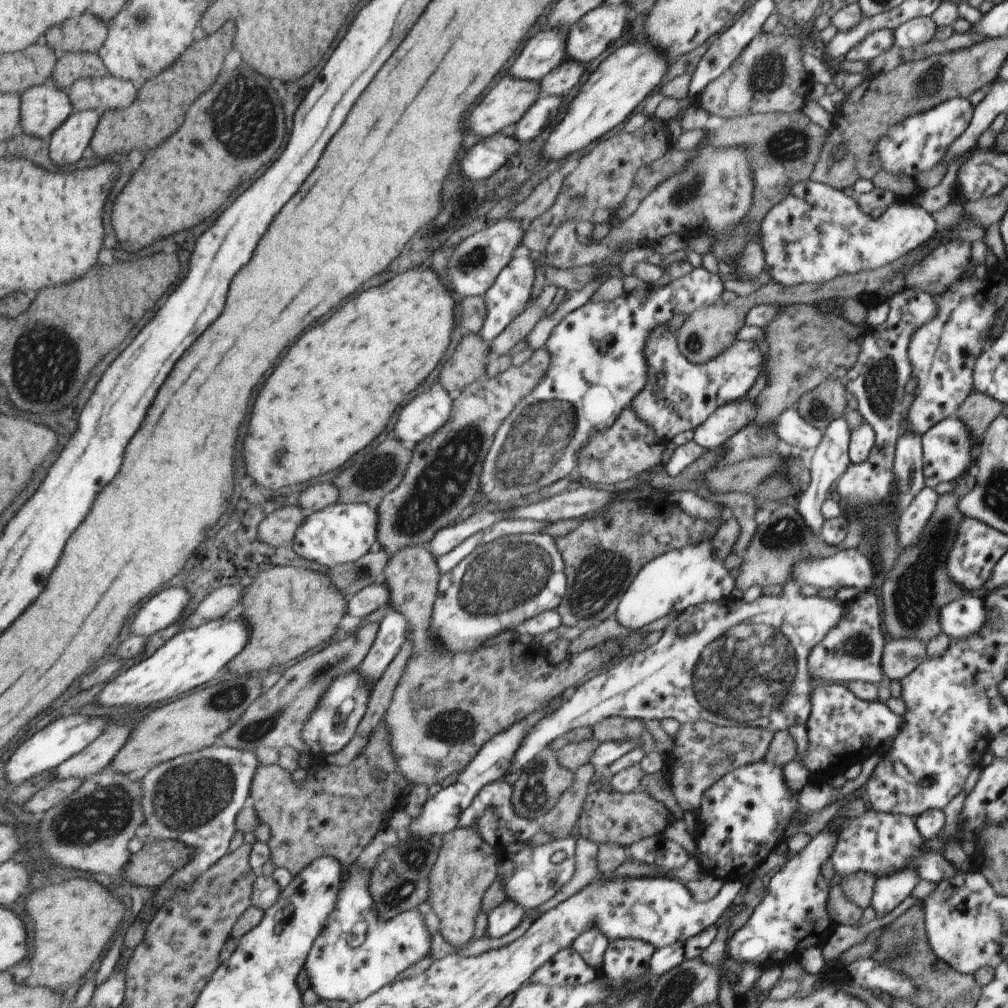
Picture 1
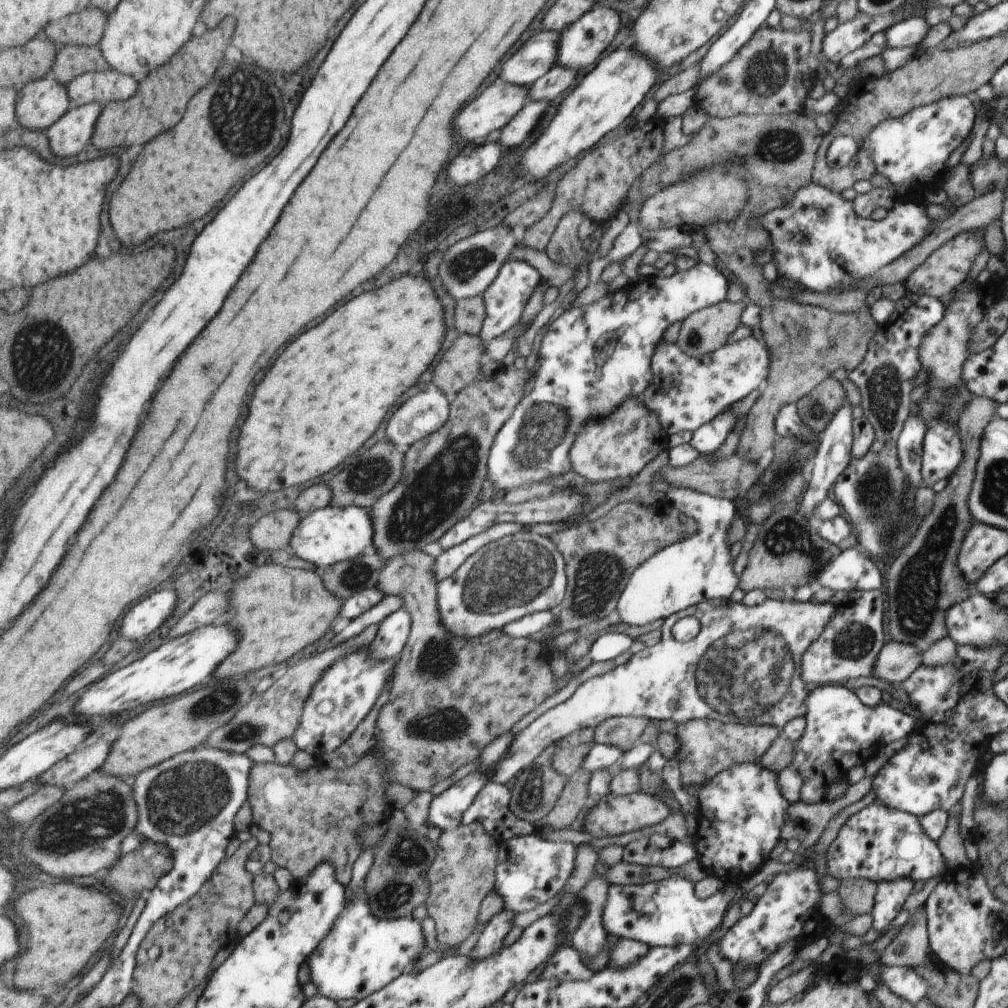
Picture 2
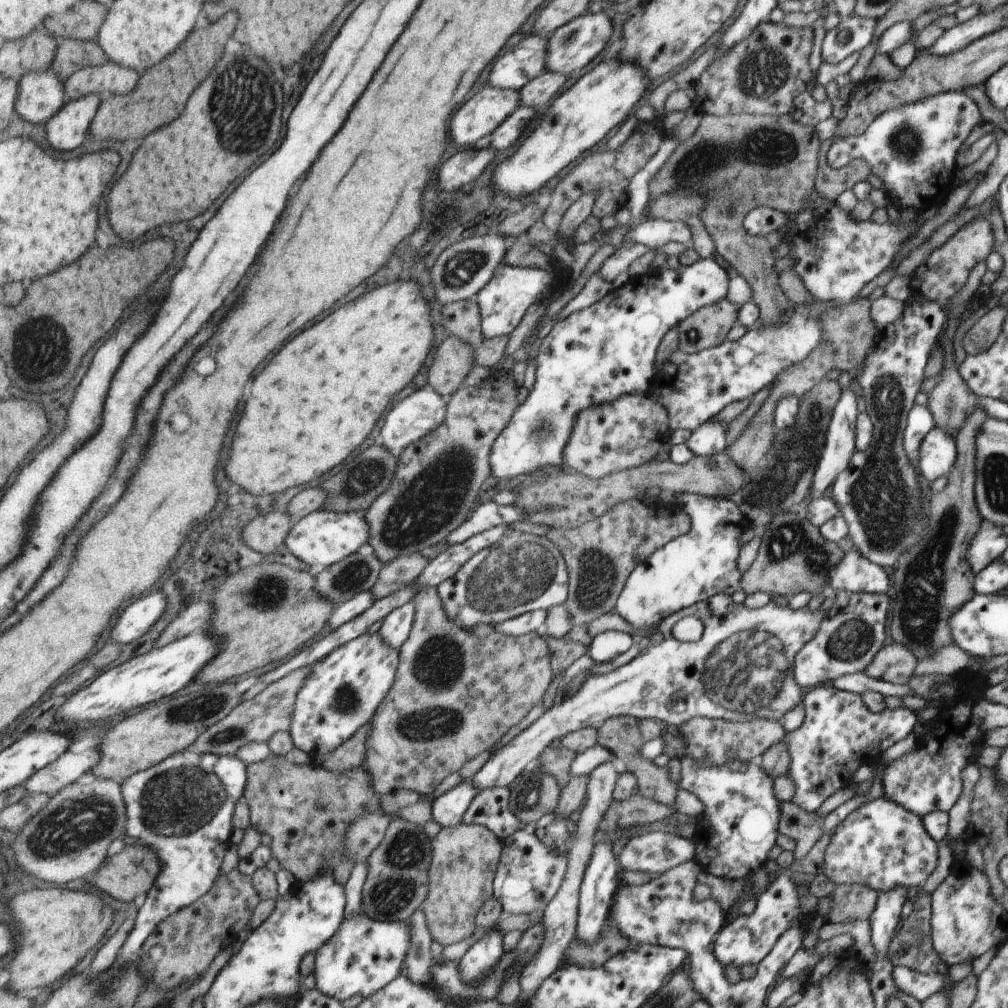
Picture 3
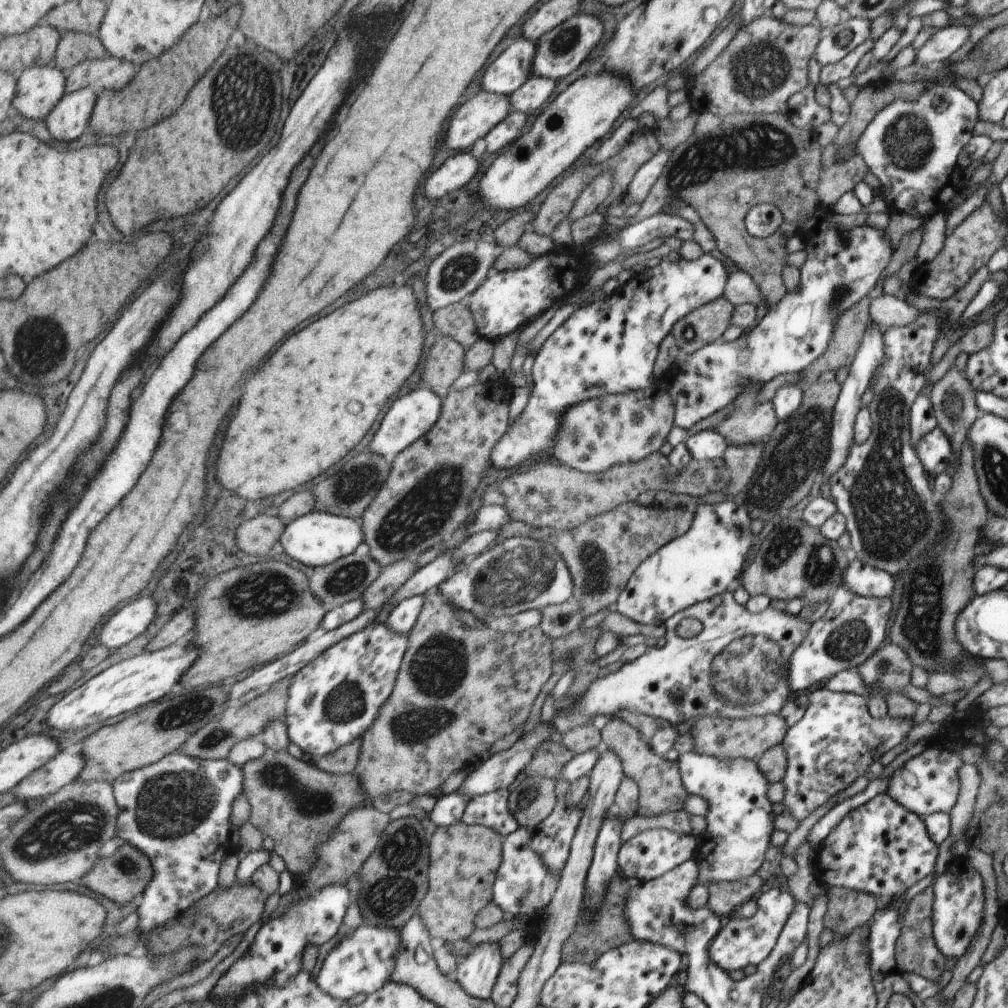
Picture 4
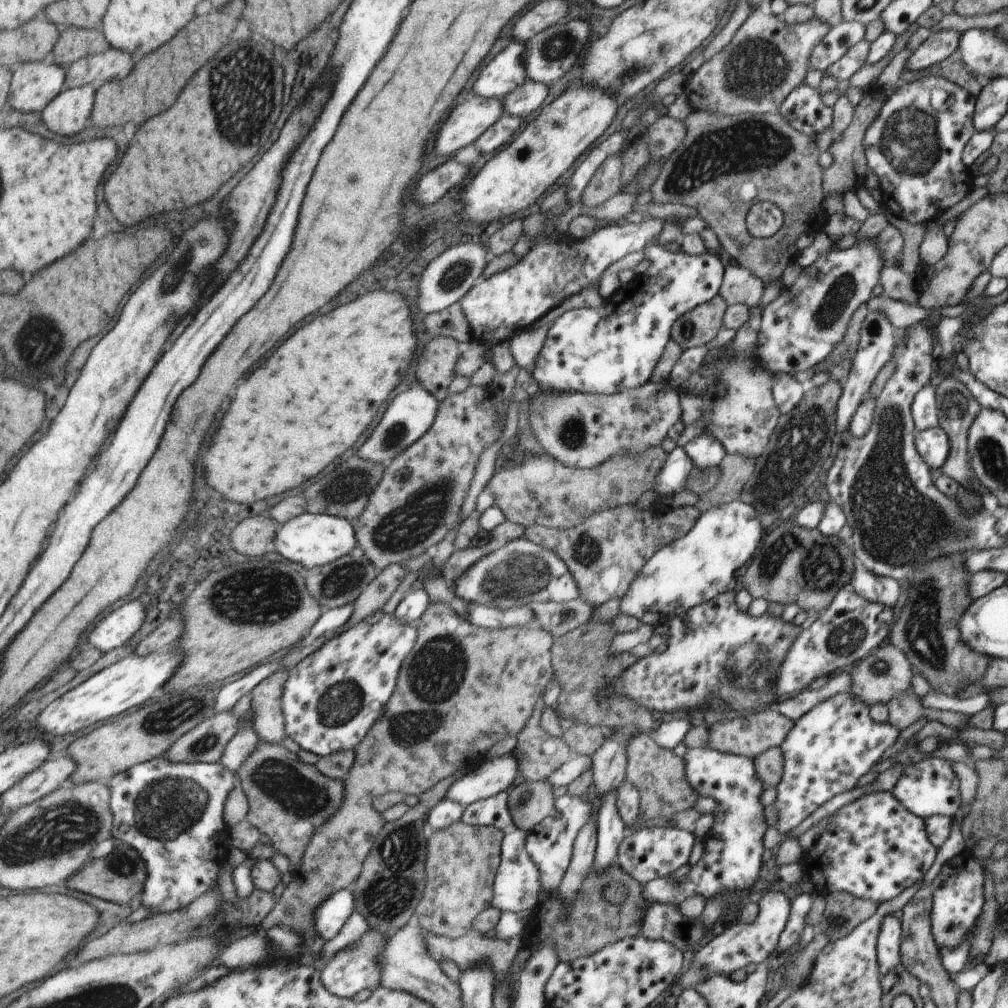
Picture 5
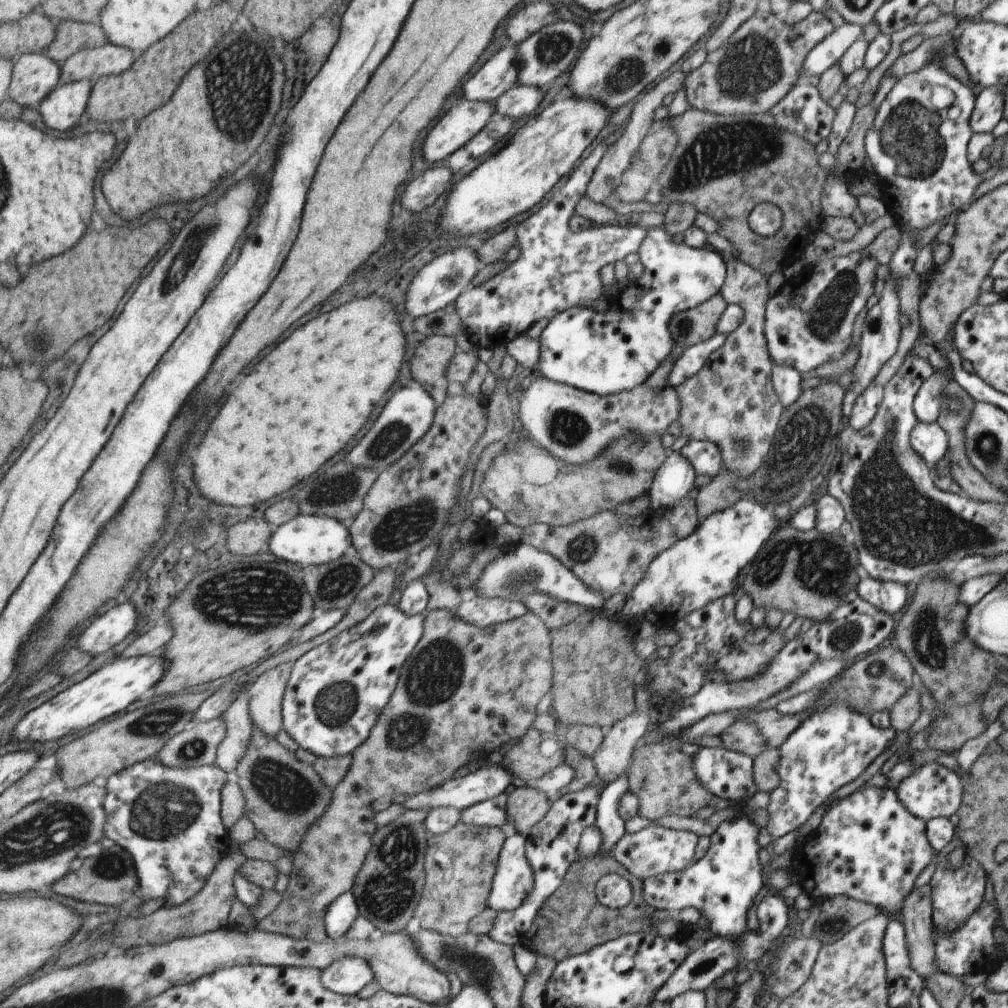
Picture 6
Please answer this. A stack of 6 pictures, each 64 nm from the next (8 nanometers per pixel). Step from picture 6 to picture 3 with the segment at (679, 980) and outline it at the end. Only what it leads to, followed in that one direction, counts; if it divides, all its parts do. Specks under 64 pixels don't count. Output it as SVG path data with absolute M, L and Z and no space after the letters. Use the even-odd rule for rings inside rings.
M783 872L774 876L772 882L757 895L756 910L750 916L740 915L726 926L716 936L712 946L716 960L722 966L733 964L742 968L748 964L758 965L763 962L776 948L779 940L787 933L788 928L802 916L802 908L798 902L796 884L790 874Z

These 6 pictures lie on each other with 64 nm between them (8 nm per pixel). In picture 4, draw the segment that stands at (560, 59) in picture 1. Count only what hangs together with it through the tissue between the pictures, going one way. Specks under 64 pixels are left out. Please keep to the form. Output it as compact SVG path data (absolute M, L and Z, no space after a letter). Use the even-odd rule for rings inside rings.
M520 38L510 44L500 58L496 58L482 78L482 88L494 90L498 94L511 95L529 77L529 64L534 62L536 44Z

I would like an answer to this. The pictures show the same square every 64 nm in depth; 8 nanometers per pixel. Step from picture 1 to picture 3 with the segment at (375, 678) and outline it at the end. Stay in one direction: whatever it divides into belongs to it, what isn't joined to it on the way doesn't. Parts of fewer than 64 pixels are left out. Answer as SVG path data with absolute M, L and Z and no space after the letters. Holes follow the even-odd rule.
M408 602L390 612L382 620L382 627L379 632L392 648L400 650L402 644L406 642L411 634L414 616L416 616L414 602Z

